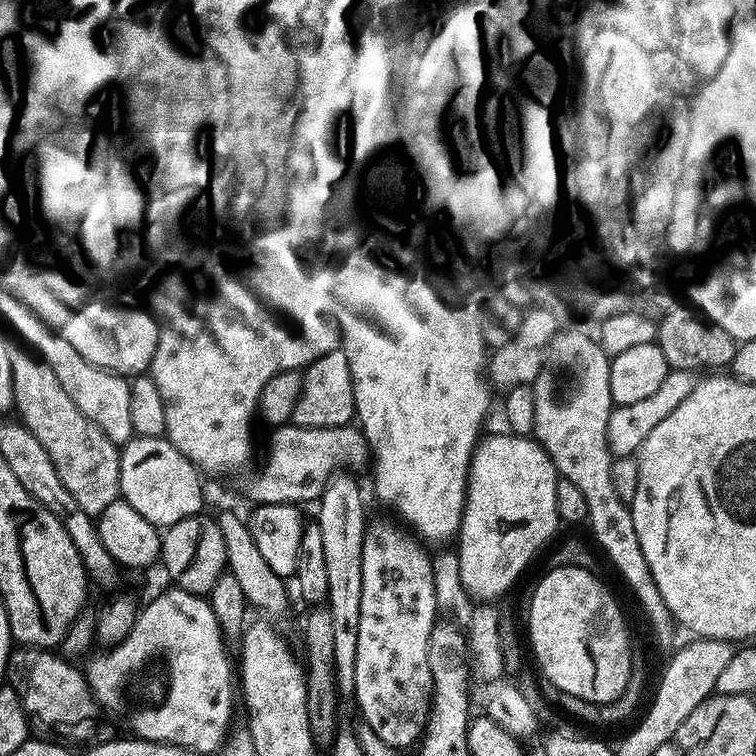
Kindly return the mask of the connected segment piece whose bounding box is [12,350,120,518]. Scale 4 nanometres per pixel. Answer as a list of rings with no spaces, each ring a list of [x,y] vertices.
[[[16,350],[12,354],[12,403],[15,415],[30,430],[30,434],[46,446],[46,454],[50,454],[50,462],[54,462],[54,470],[58,470],[58,478],[62,478],[62,486],[70,490],[74,502],[78,502],[88,516],[99,518],[102,510],[106,510],[106,506],[120,496],[120,448],[110,442],[110,438],[106,438],[106,434],[102,434],[98,425],[90,422],[78,406],[74,406],[74,398],[62,390],[62,382],[54,378],[54,370],[50,370],[39,355],[28,352]]]

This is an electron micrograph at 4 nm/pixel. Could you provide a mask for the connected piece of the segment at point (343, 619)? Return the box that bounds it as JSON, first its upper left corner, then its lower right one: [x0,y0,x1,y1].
[314,474,366,697]

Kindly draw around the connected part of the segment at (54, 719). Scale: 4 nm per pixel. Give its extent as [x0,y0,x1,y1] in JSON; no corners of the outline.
[6,646,98,742]

